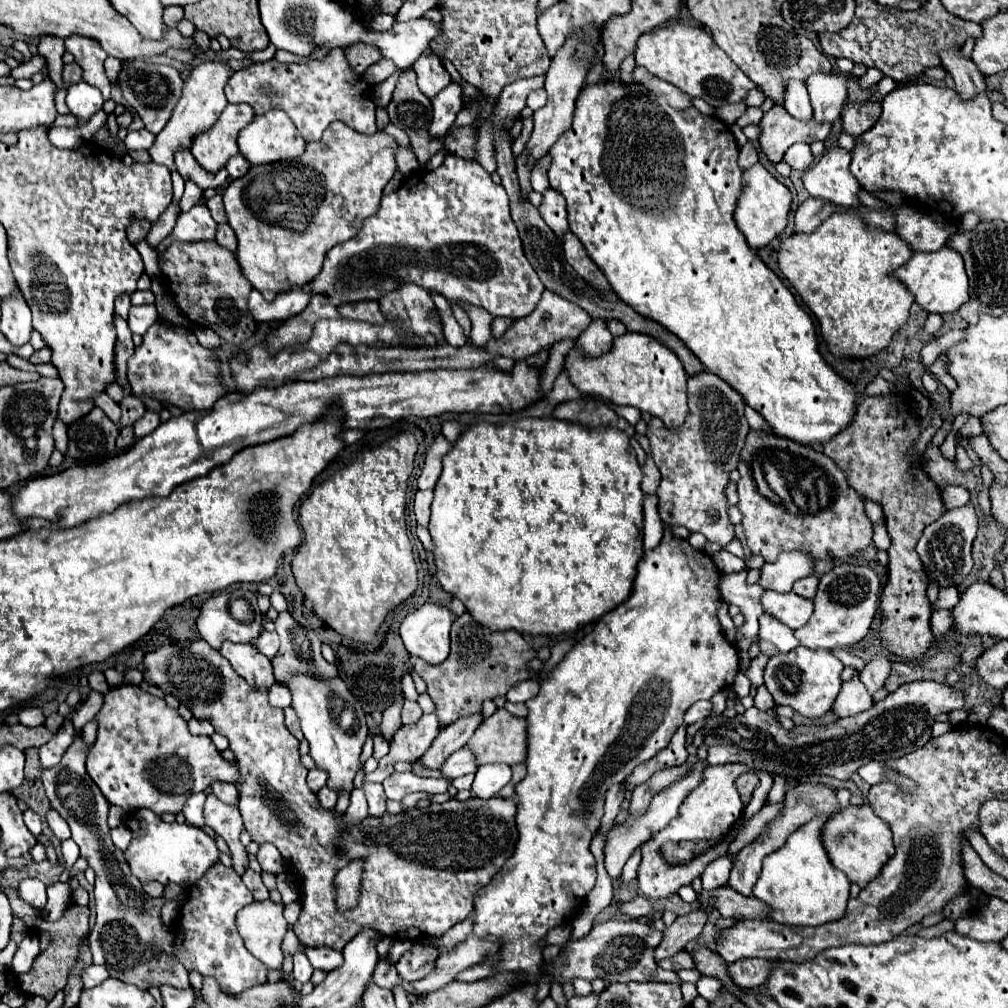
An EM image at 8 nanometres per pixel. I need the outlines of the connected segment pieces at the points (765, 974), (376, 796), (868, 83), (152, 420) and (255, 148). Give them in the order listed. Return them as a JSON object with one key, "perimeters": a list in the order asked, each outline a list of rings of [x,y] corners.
{"perimeters":[[[[743,958],[729,964],[729,972],[731,972],[731,978],[743,988],[759,988],[767,982],[773,966],[775,962],[767,962],[759,958]]],[[[365,784],[363,786],[365,794],[367,794],[367,802],[369,802],[369,816],[383,816],[385,814],[385,802],[387,798],[383,796],[383,786],[381,784]]],[[[871,68],[871,70],[867,70],[867,72],[857,80],[857,84],[859,84],[861,90],[867,90],[867,88],[871,88],[873,84],[877,84],[881,78],[883,78],[883,74],[881,74],[877,68]]],[[[147,412],[143,418],[139,418],[139,420],[133,424],[133,426],[135,426],[135,436],[137,436],[137,438],[143,438],[143,436],[151,434],[159,424],[161,424],[159,414]]],[[[271,110],[263,116],[255,116],[253,122],[239,132],[237,144],[239,144],[239,152],[249,160],[251,166],[271,164],[279,160],[293,160],[305,152],[305,140],[299,136],[299,132],[295,132],[295,124],[291,124],[291,118],[279,110]]]]}

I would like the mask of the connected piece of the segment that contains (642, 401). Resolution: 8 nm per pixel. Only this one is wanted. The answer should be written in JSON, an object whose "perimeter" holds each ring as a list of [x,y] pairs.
{"perimeter":[[[625,332],[613,338],[611,350],[601,356],[587,356],[579,348],[571,348],[563,368],[581,392],[599,394],[615,404],[635,406],[641,412],[659,416],[667,428],[677,428],[687,416],[687,374],[679,358],[647,334]]]}

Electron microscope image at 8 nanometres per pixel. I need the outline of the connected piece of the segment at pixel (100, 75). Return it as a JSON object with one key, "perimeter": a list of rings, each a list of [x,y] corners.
{"perimeter":[[[73,36],[73,38],[65,40],[65,48],[75,56],[75,62],[83,70],[81,80],[89,86],[99,88],[103,98],[109,100],[111,82],[103,70],[103,62],[105,62],[107,54],[103,52],[103,48],[99,48],[99,42],[85,38],[85,36]]]}

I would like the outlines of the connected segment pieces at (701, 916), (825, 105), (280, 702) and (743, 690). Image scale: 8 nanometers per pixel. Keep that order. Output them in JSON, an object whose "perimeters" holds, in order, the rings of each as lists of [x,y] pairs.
{"perimeters":[[[[695,910],[695,912],[689,912],[685,916],[677,916],[677,920],[663,934],[661,944],[655,948],[655,960],[671,958],[677,952],[685,950],[685,944],[689,940],[695,940],[701,934],[705,920],[707,920],[705,910]]],[[[815,72],[807,78],[807,90],[817,122],[835,122],[847,102],[847,76],[839,72]]],[[[273,684],[273,688],[269,688],[269,702],[275,708],[287,708],[287,706],[291,706],[291,694],[285,686]]],[[[742,672],[737,673],[733,684],[738,698],[743,698],[750,694],[751,683]]]]}

